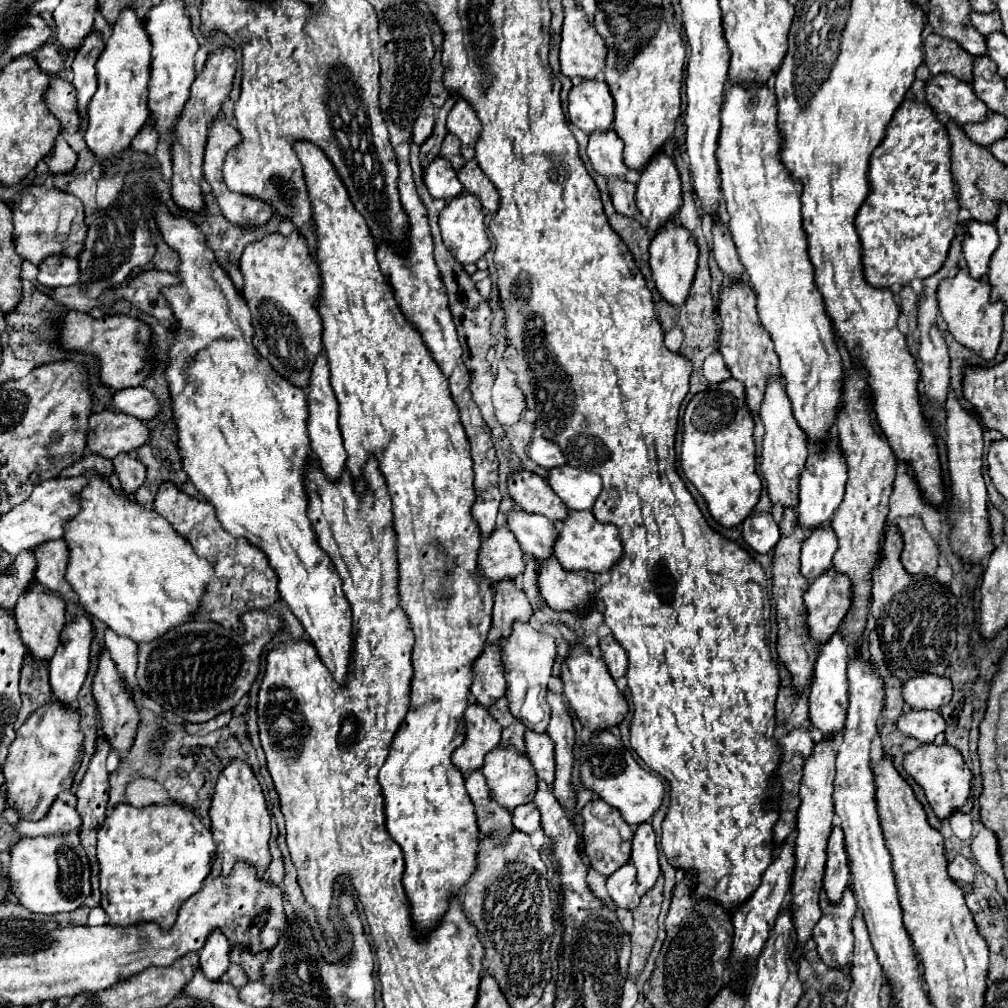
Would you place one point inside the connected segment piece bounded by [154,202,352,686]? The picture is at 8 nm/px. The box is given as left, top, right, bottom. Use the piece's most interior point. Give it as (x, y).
(244, 442)

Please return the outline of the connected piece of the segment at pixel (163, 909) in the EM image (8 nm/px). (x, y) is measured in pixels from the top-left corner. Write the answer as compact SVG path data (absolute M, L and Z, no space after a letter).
M118 804L98 832L100 906L108 914L108 924L136 926L154 922L162 930L170 930L180 906L202 888L214 856L212 832L180 804L146 808Z

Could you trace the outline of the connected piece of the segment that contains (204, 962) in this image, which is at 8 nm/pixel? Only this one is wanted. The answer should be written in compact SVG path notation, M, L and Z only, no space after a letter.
M212 932L208 944L200 950L200 968L208 980L216 982L226 974L230 966L228 954L230 954L230 944L226 936L220 932Z

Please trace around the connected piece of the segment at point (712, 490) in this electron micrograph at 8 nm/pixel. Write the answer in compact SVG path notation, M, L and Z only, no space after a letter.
M734 378L720 382L718 386L696 394L688 402L684 414L680 466L686 478L704 496L712 518L726 528L734 528L744 522L742 524L744 540L756 552L768 554L776 546L780 532L772 514L752 512L762 492L762 482L760 476L756 474L752 432L754 432L754 422L746 404L744 386Z

